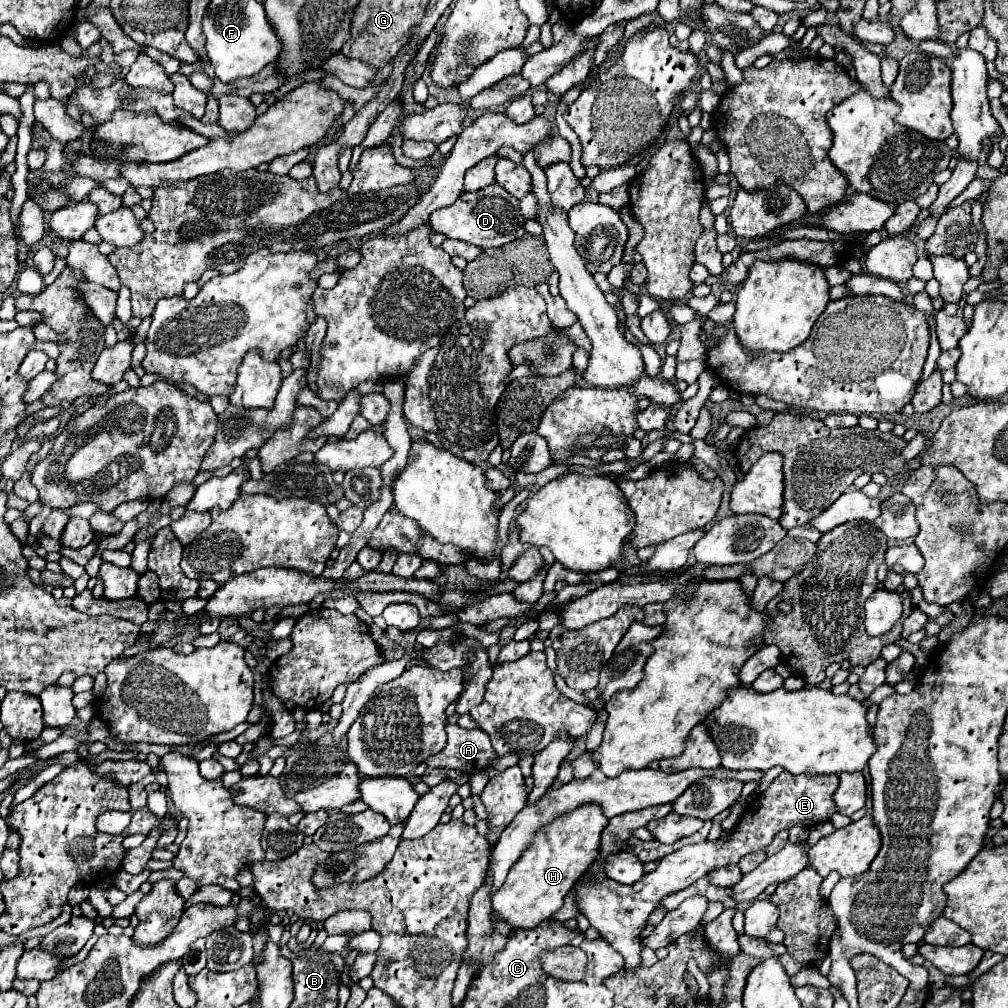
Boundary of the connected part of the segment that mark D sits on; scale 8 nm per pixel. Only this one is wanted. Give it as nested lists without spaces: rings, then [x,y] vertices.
[[[490,184],[478,192],[464,192],[452,206],[436,210],[436,214],[432,214],[430,218],[430,226],[438,234],[464,240],[478,248],[496,248],[526,236],[524,222],[526,218],[518,208],[518,198],[512,198],[512,194],[496,184]]]

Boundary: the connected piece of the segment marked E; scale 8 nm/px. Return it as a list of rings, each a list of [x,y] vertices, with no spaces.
[[[782,772],[754,800],[754,804],[742,812],[742,818],[736,824],[736,828],[732,830],[728,840],[700,842],[700,844],[680,848],[674,854],[664,856],[660,860],[660,866],[654,872],[644,874],[640,878],[640,882],[636,882],[636,884],[624,886],[624,884],[612,882],[610,878],[600,880],[600,882],[596,882],[594,878],[586,878],[580,886],[576,886],[576,908],[590,920],[590,926],[594,926],[600,932],[600,936],[608,944],[612,944],[614,950],[618,950],[624,956],[628,970],[638,968],[640,950],[642,950],[640,932],[646,924],[648,914],[658,906],[660,898],[690,886],[698,878],[706,876],[708,872],[714,872],[728,864],[738,864],[744,854],[764,850],[780,830],[788,830],[792,826],[812,828],[820,822],[830,820],[830,816],[836,812],[836,804],[832,800],[836,788],[838,788],[836,774],[792,776],[788,772]]]

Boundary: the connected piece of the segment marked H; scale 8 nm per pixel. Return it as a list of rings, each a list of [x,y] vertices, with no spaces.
[[[598,804],[578,806],[576,810],[560,814],[550,824],[542,826],[536,832],[536,838],[532,840],[532,844],[524,850],[524,854],[508,872],[506,882],[492,896],[496,916],[500,920],[506,920],[512,928],[534,928],[542,920],[548,920],[564,904],[564,896],[574,888],[574,884],[584,876],[584,872],[596,862],[600,852],[600,834],[606,826],[608,826],[608,818],[602,814],[602,808]]]

